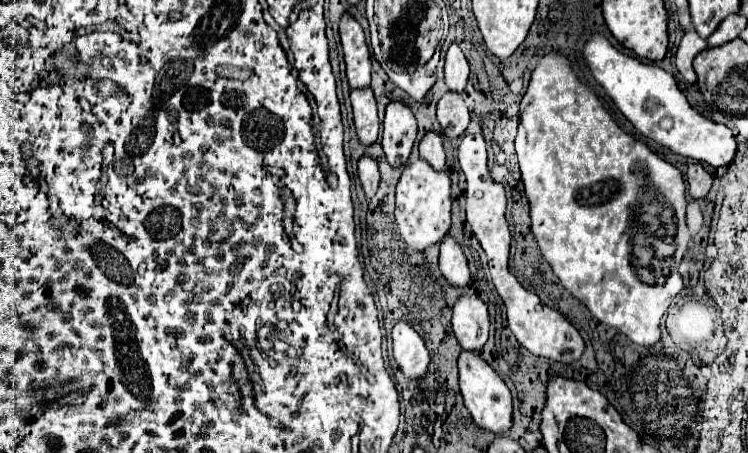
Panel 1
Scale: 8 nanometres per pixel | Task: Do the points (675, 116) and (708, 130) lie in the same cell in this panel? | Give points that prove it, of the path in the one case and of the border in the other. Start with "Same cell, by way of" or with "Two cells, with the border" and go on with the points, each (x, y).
Same cell, by way of (697, 125)

